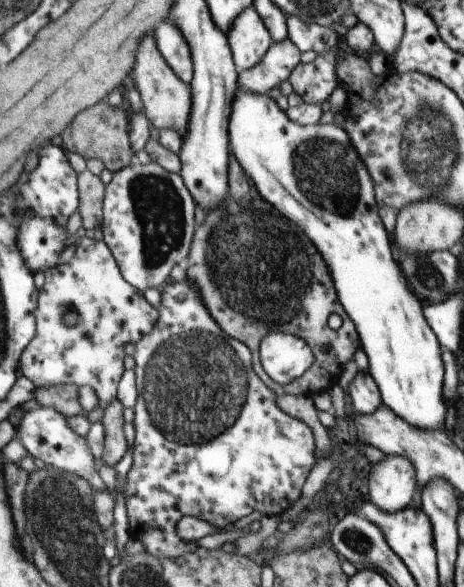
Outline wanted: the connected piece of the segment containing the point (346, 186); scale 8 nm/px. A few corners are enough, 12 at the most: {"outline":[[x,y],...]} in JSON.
{"outline":[[237,87],[233,158],[314,239],[382,404],[442,429],[440,347],[346,131]]}

